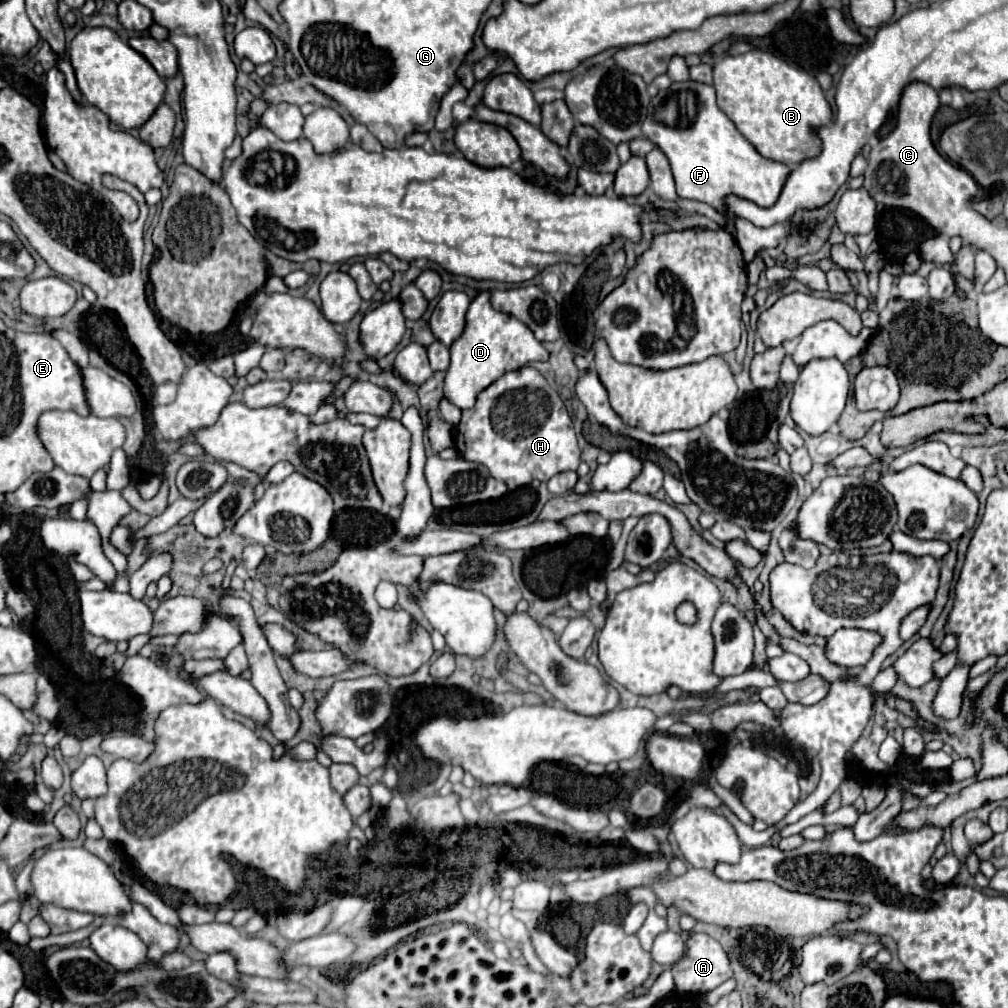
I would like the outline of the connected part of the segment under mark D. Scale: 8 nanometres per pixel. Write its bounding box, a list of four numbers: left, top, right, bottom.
[444,291,548,409]

